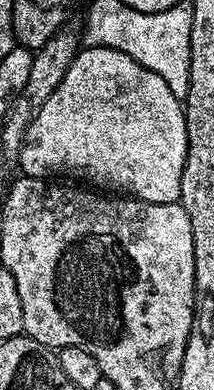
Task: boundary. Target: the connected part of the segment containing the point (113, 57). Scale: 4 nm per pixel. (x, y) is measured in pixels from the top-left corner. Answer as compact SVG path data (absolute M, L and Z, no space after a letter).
M85 46L76 52L70 69L66 69L66 77L62 77L58 89L50 93L46 105L42 105L33 117L20 146L18 164L30 179L73 175L76 178L73 180L112 193L127 193L147 203L174 203L180 197L187 152L186 117L181 96L170 93L170 85L166 85L158 73L150 73L150 69L138 65L134 57L118 49Z

